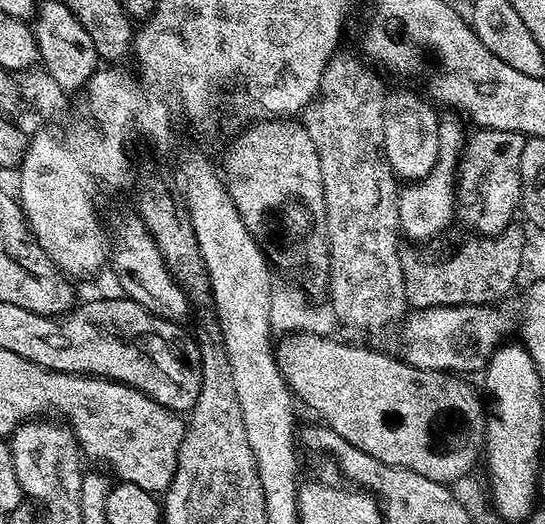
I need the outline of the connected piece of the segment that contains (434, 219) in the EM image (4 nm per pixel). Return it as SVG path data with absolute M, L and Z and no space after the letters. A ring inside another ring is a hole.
M443 118L439 125L439 155L434 168L417 181L410 181L398 192L398 225L411 244L426 245L456 219L456 172L464 150L462 127L454 119Z

